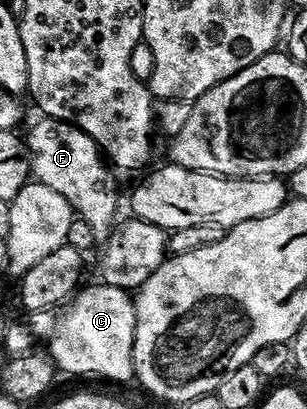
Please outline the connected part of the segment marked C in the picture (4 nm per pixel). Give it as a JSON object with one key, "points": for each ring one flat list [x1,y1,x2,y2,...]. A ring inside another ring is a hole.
{"points":[[97,284,91,289,83,288,73,298,71,309,57,318,54,332,48,338,48,356,61,372,63,369,66,373,91,373,110,381,131,380,134,377,132,347,136,335,134,297,115,285]]}

